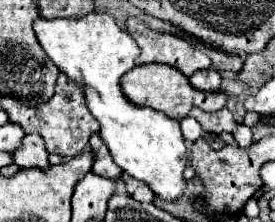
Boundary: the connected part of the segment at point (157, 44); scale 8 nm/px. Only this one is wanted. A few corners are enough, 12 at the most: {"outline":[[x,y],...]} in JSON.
{"outline":[[129,18],[141,48],[135,64],[161,62],[185,76],[211,66],[187,40],[149,30]]}

